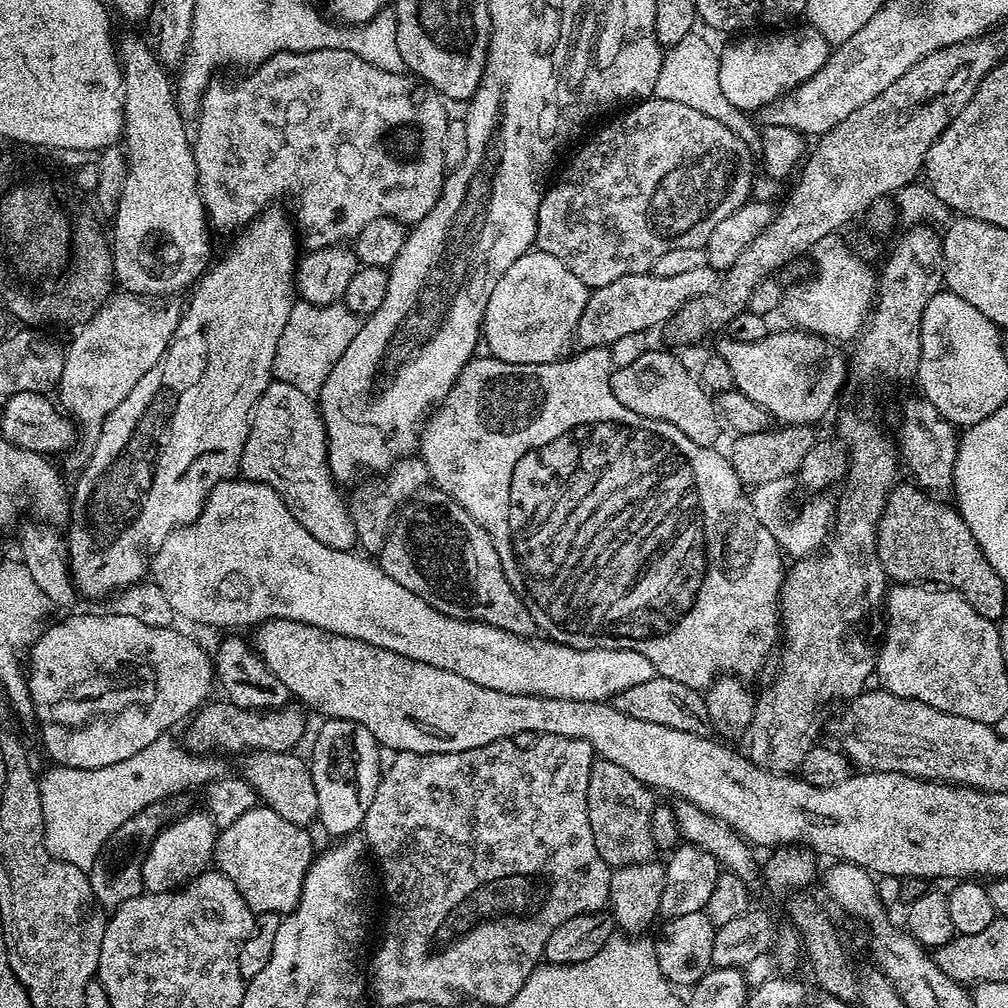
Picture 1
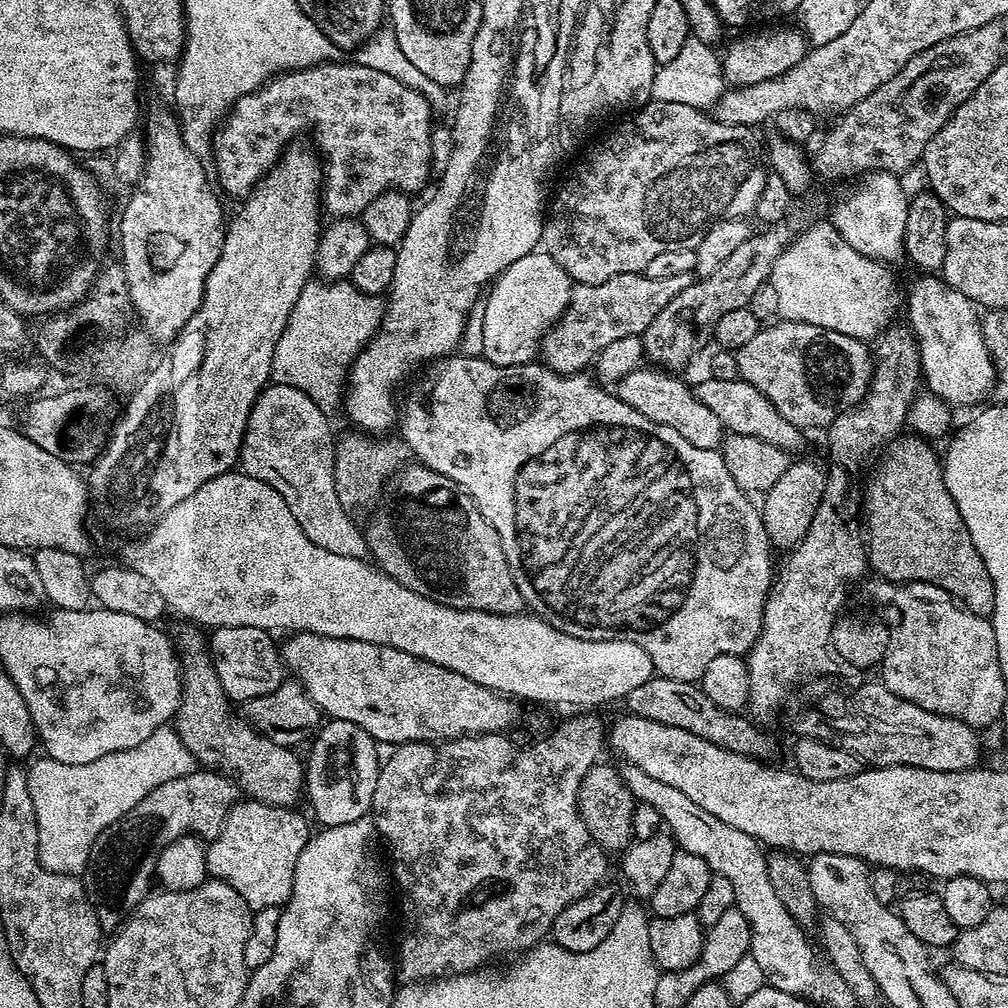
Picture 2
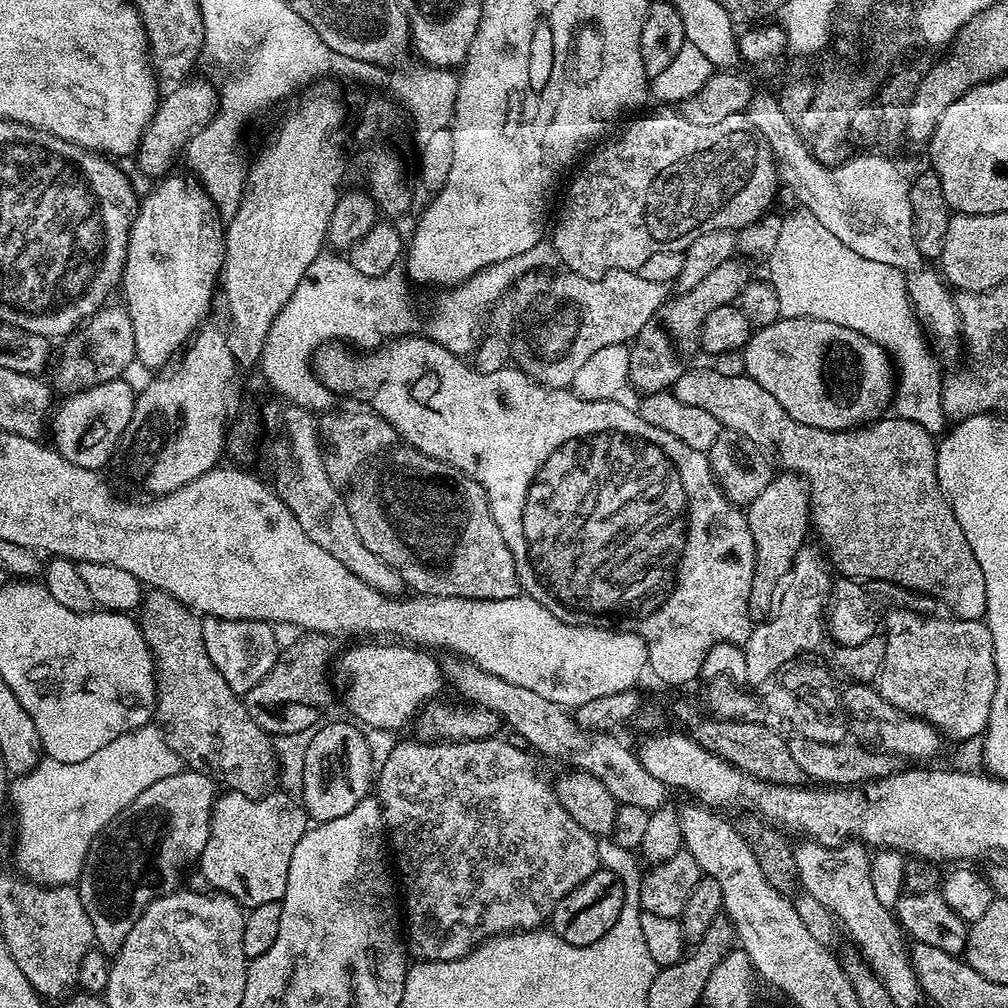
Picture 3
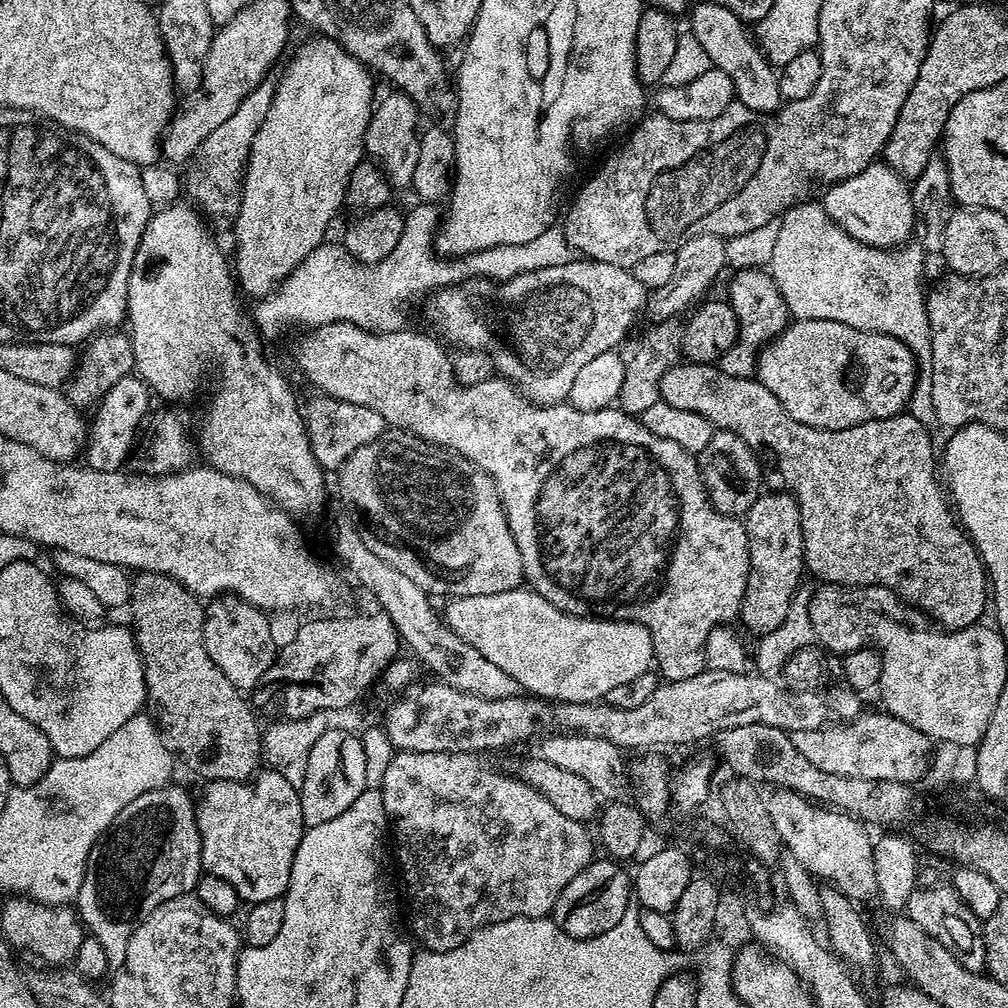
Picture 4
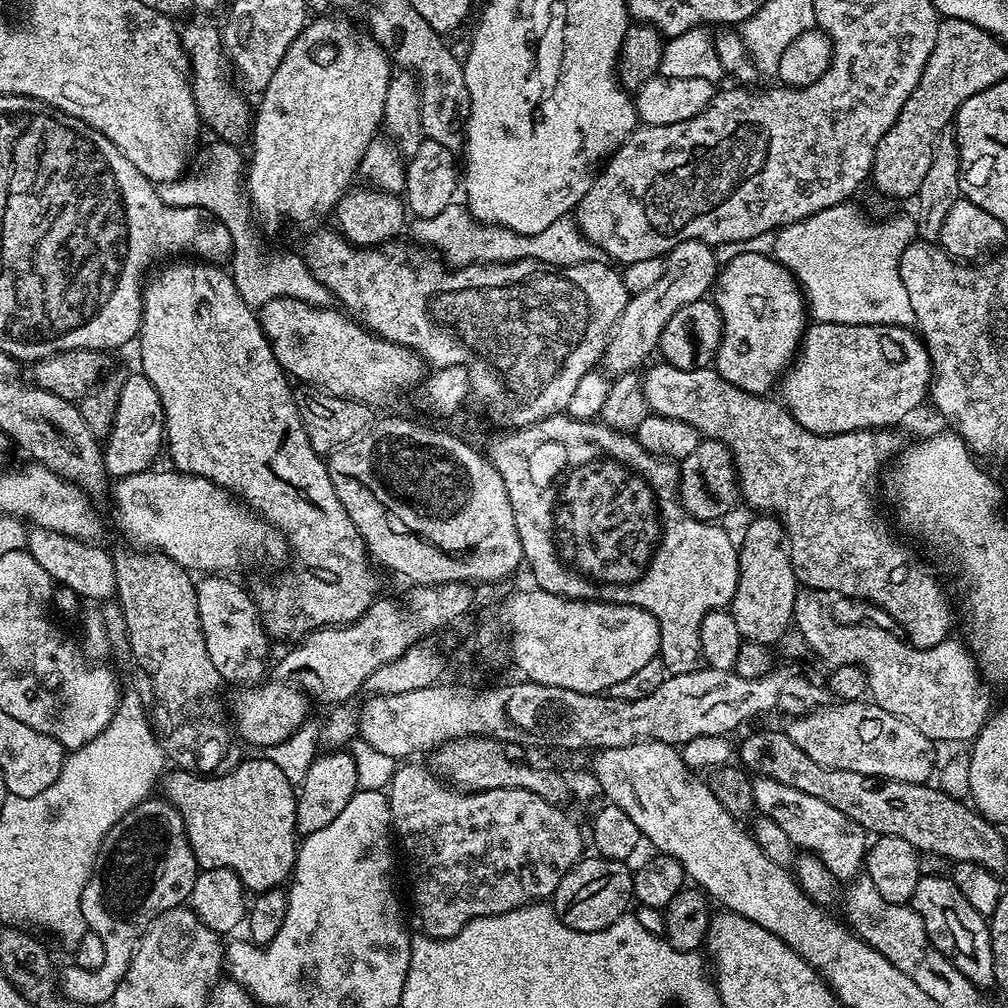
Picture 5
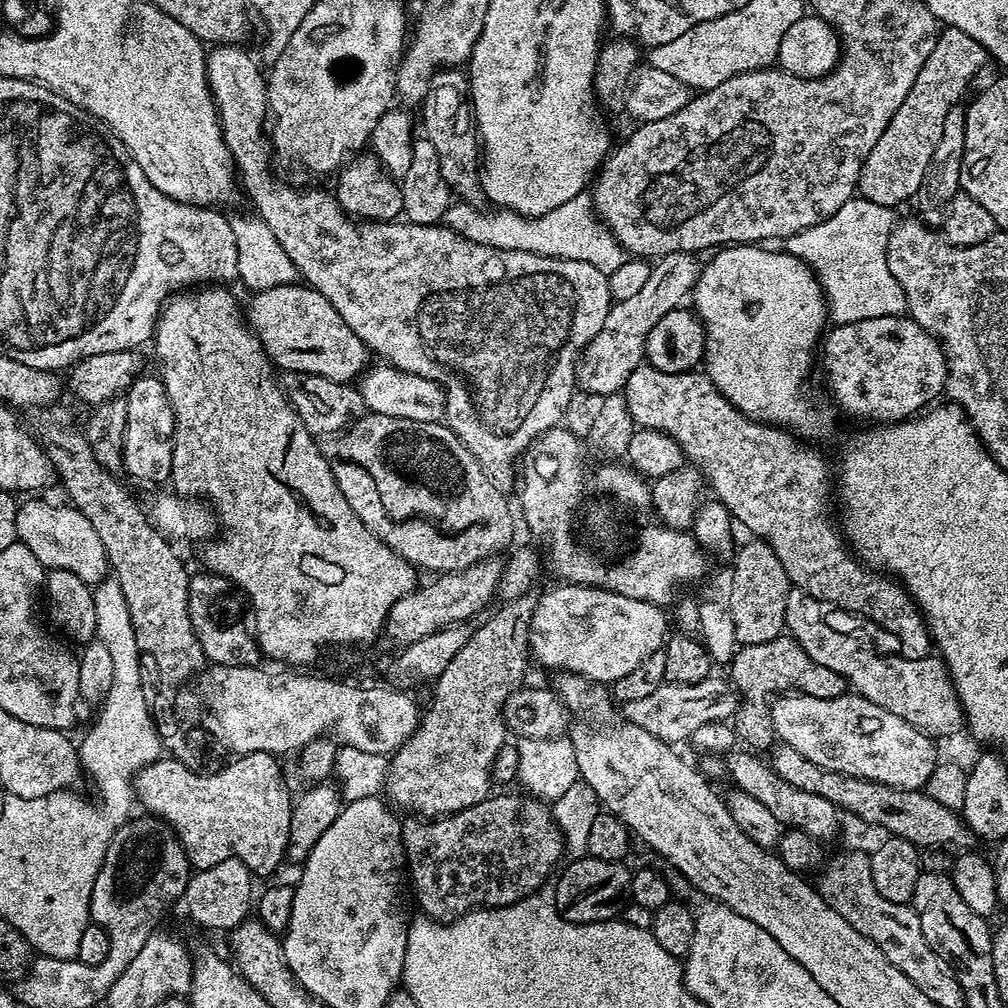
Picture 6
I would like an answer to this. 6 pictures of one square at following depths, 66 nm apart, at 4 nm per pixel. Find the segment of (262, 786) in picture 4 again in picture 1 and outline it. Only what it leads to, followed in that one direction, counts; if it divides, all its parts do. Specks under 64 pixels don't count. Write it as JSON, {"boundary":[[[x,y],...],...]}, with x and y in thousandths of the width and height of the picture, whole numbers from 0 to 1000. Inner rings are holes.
{"boundary":[[[268,801],[249,802],[215,828],[213,860],[236,879],[236,887],[240,887],[251,907],[288,906],[296,899],[300,875],[312,852],[310,829],[306,824],[305,820],[284,815],[280,808]]]}

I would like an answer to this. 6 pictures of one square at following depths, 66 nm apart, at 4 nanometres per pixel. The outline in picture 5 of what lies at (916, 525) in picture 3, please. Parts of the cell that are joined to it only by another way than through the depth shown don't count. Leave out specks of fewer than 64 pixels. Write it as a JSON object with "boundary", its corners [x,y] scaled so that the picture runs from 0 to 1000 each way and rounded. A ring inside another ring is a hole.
{"boundary":[[[652,359],[640,373],[637,373],[637,380],[643,404],[650,412],[673,415],[677,419],[688,423],[699,434],[714,437],[716,439],[721,440],[722,445],[726,448],[727,456],[730,457],[730,467],[734,478],[737,499],[739,501],[742,499],[744,503],[751,504],[749,506],[751,509],[765,510],[771,513],[778,521],[781,535],[784,537],[788,569],[797,582],[807,584],[814,589],[830,587],[833,591],[842,591],[845,595],[858,595],[859,598],[866,599],[869,603],[874,603],[875,606],[881,607],[883,614],[889,615],[890,621],[888,620],[888,622],[896,628],[901,638],[908,641],[908,643],[931,641],[937,635],[941,634],[943,627],[940,626],[944,623],[944,599],[940,596],[940,591],[937,588],[937,583],[933,580],[932,573],[877,521],[877,512],[873,509],[872,502],[869,501],[869,475],[873,472],[873,463],[877,459],[880,461],[886,455],[887,450],[892,449],[899,440],[899,437],[896,437],[889,430],[889,427],[885,425],[856,425],[850,429],[813,433],[794,422],[777,400],[771,399],[769,401],[768,398],[762,397],[766,395],[761,392],[736,387],[714,373],[714,370],[706,363],[701,365],[670,365],[664,361]]]}

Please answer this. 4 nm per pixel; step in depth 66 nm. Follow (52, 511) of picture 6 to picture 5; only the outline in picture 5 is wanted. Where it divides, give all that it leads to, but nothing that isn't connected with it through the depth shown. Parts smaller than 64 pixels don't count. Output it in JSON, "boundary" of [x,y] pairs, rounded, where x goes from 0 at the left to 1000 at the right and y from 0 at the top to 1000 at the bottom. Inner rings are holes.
{"boundary":[[[33,523],[28,529],[26,547],[57,580],[73,585],[84,596],[107,597],[115,590],[112,549],[97,541],[86,536],[73,536],[54,526]]]}

